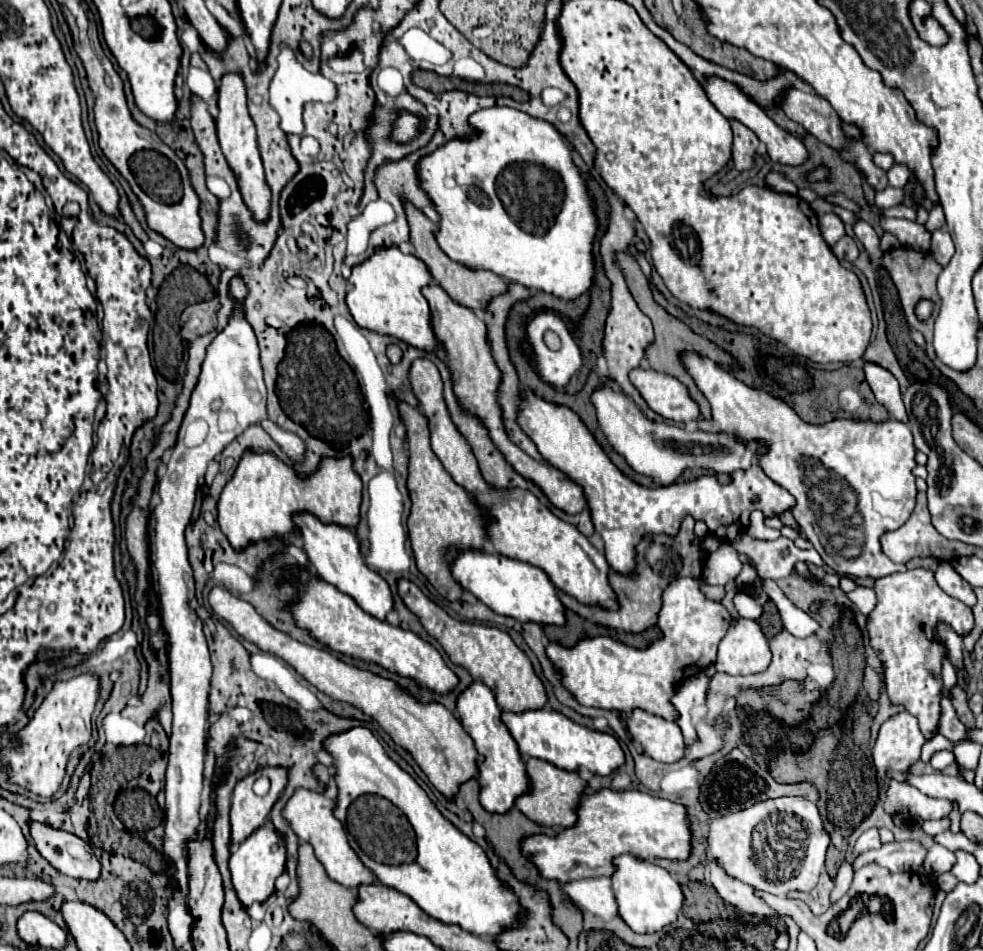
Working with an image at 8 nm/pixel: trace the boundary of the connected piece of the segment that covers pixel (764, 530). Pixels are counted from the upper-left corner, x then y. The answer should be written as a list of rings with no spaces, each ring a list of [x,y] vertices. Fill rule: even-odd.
[[[754,510],[751,513],[748,533],[756,539],[776,539],[776,537],[780,537],[778,529],[770,529],[770,527],[764,525],[764,515],[760,510]]]

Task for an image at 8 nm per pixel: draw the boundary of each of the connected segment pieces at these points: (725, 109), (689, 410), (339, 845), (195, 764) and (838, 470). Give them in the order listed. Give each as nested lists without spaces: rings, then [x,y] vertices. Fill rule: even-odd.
[[[716,75],[704,77],[700,83],[702,83],[702,89],[704,89],[708,101],[710,101],[724,117],[736,119],[736,121],[744,123],[746,127],[750,127],[750,129],[758,135],[758,139],[766,145],[766,151],[768,151],[768,155],[770,155],[772,161],[778,161],[778,163],[782,163],[782,165],[800,165],[800,163],[806,159],[806,149],[804,149],[802,141],[796,139],[794,135],[790,135],[788,131],[784,131],[772,117],[768,117],[768,115],[762,111],[762,107],[758,107],[746,93],[742,93],[740,87],[736,87],[734,83],[726,81],[726,79],[722,79],[722,77],[716,77]]]
[[[636,367],[630,371],[630,381],[636,385],[650,409],[662,417],[682,423],[696,421],[700,417],[698,405],[690,399],[686,387],[678,379],[648,367]]]
[[[296,789],[294,795],[286,801],[282,809],[282,817],[290,823],[298,839],[308,841],[314,847],[314,855],[324,865],[330,879],[350,889],[358,887],[360,883],[372,883],[374,875],[360,863],[358,855],[352,851],[342,823],[332,815],[332,807],[334,807],[334,801],[324,797],[322,793],[308,791],[308,789]]]
[[[234,275],[228,285],[228,295],[234,301],[232,315],[228,319],[228,325],[210,341],[206,349],[206,359],[202,363],[202,371],[198,377],[198,383],[190,395],[190,407],[184,413],[176,445],[170,449],[168,463],[164,475],[160,475],[158,483],[158,495],[160,503],[154,509],[154,533],[152,533],[152,567],[154,573],[158,573],[158,593],[160,593],[160,605],[162,605],[162,619],[164,627],[168,631],[168,641],[172,647],[168,647],[168,659],[170,659],[170,693],[172,693],[172,713],[174,713],[174,725],[170,735],[170,749],[168,749],[168,769],[166,769],[166,833],[162,843],[162,853],[168,861],[176,863],[178,859],[186,859],[188,851],[182,847],[196,839],[198,827],[200,827],[200,813],[202,813],[202,789],[204,789],[204,755],[206,755],[206,721],[208,721],[208,689],[210,689],[210,677],[212,677],[212,663],[208,655],[206,637],[202,633],[202,621],[198,619],[196,611],[188,607],[188,599],[194,595],[194,579],[192,569],[188,563],[186,543],[184,543],[184,529],[190,523],[194,499],[196,499],[196,485],[198,479],[204,477],[206,467],[212,459],[220,455],[220,451],[232,443],[246,427],[250,425],[262,425],[272,439],[284,449],[284,453],[292,461],[300,461],[304,457],[304,443],[294,433],[288,433],[280,427],[276,427],[266,413],[266,385],[262,379],[262,367],[260,367],[260,349],[256,343],[254,329],[246,321],[244,305],[242,301],[248,295],[248,285],[242,279],[242,275]]]
[[[682,351],[680,359],[682,359],[684,369],[696,381],[696,387],[704,393],[704,397],[708,399],[710,409],[712,409],[710,419],[704,419],[704,417],[698,419],[698,429],[706,431],[706,433],[732,435],[738,443],[764,443],[764,451],[758,451],[760,469],[776,485],[790,491],[790,495],[796,501],[796,505],[790,511],[792,511],[796,523],[806,533],[806,537],[814,543],[816,551],[822,555],[826,565],[830,565],[838,575],[848,575],[848,577],[870,575],[872,579],[878,579],[878,577],[884,577],[884,575],[890,575],[890,573],[896,573],[896,571],[906,571],[904,565],[896,565],[880,549],[880,535],[886,533],[886,531],[894,531],[894,529],[902,527],[908,521],[908,517],[910,517],[910,513],[914,511],[914,505],[916,505],[916,485],[914,485],[914,475],[912,475],[912,469],[916,467],[916,461],[914,461],[916,447],[914,447],[914,439],[912,439],[912,433],[906,427],[906,423],[890,417],[884,423],[854,421],[854,419],[832,419],[832,421],[822,423],[822,425],[810,425],[810,423],[804,423],[794,413],[794,409],[790,405],[786,405],[782,399],[772,397],[764,389],[754,389],[754,387],[746,385],[744,381],[734,377],[728,369],[720,367],[718,363],[714,363],[706,355],[700,355],[696,351]],[[818,471],[836,473],[856,493],[856,507],[858,509],[854,507],[856,513],[852,513],[852,515],[862,515],[862,533],[864,533],[864,543],[860,545],[862,553],[856,555],[856,557],[844,557],[844,555],[836,553],[836,549],[832,547],[832,543],[828,541],[828,537],[822,533],[822,529],[818,525],[818,517],[812,509],[812,485],[820,487],[818,481],[816,481]]]

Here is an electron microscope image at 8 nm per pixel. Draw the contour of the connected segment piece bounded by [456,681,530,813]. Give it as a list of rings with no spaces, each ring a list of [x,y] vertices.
[[[472,681],[456,701],[456,711],[464,731],[474,739],[476,753],[482,757],[478,763],[478,783],[480,783],[480,803],[486,811],[504,813],[514,805],[514,799],[528,791],[528,775],[524,771],[524,761],[518,753],[516,741],[504,727],[500,719],[500,709],[494,701],[492,691],[482,681]]]

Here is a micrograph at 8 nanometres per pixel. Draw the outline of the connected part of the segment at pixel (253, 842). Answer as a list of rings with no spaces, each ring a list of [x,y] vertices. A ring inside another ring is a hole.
[[[262,825],[244,843],[240,843],[238,849],[230,855],[228,867],[240,903],[246,909],[250,909],[252,903],[266,901],[274,893],[274,881],[284,871],[284,865],[286,865],[286,847],[282,837],[272,829],[272,825]]]

